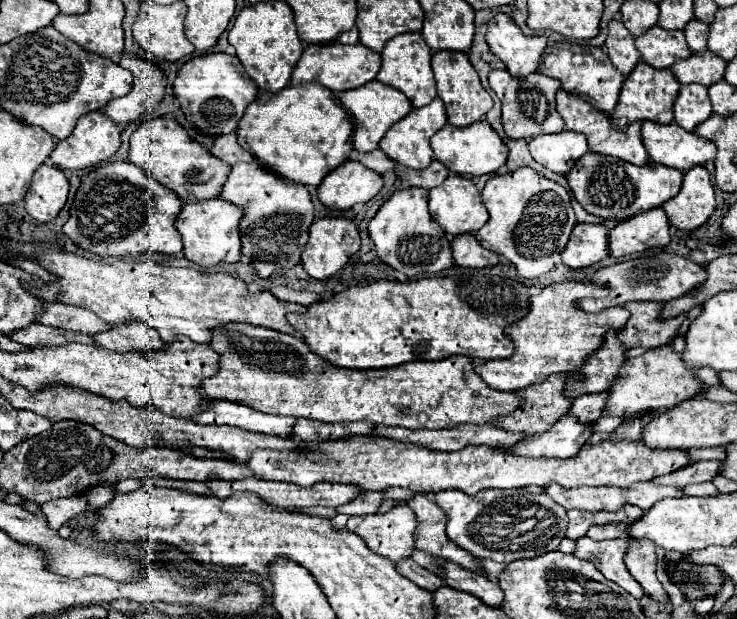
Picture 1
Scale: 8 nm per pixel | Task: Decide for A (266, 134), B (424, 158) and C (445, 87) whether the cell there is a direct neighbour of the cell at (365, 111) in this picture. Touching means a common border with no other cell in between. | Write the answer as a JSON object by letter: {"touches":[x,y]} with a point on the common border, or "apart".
{"A":{"touches":[350,118]},"B":{"touches":[393,124]},"C":"apart"}

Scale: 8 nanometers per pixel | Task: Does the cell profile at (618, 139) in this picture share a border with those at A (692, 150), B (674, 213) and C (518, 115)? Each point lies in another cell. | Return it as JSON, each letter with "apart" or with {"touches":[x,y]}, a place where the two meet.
{"A":{"touches":[643,143]},"B":"apart","C":{"touches":[557,110]}}

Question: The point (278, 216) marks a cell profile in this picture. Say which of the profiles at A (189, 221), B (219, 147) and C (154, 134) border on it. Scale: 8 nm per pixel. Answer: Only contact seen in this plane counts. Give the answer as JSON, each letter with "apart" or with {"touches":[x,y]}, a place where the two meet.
{"A":{"touches":[239,222]},"B":{"touches":[242,161]},"C":{"touches":[225,181]}}

